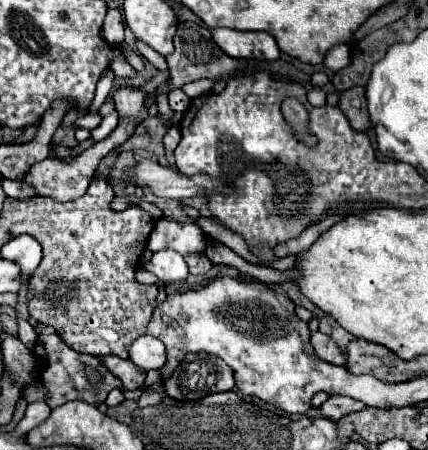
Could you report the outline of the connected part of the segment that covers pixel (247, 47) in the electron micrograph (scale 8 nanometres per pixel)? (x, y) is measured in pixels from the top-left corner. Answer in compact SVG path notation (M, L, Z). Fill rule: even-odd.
M213 29L215 43L235 59L279 59L279 47L269 33Z

